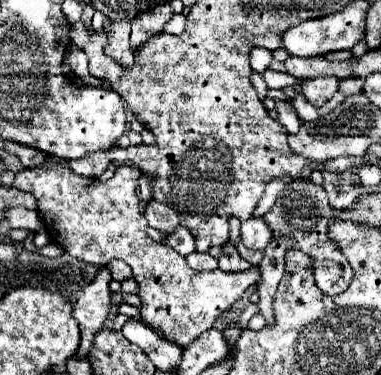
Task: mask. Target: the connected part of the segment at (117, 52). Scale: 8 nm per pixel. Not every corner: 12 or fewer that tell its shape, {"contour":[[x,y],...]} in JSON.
{"contour":[[129,20],[111,22],[105,54],[133,66]]}

